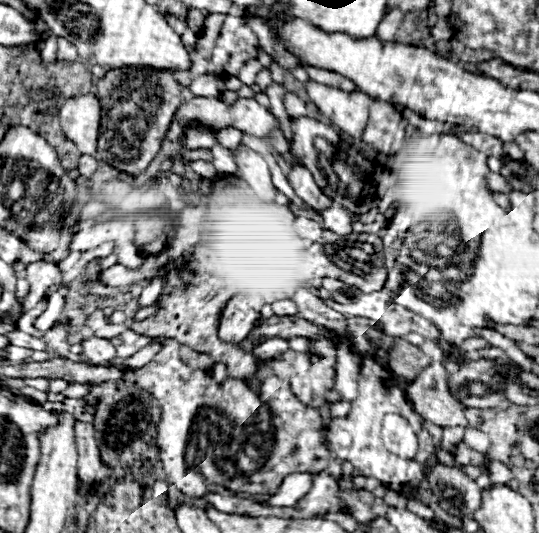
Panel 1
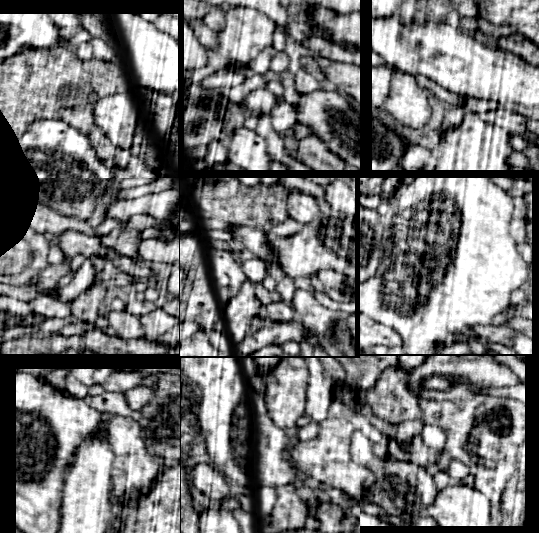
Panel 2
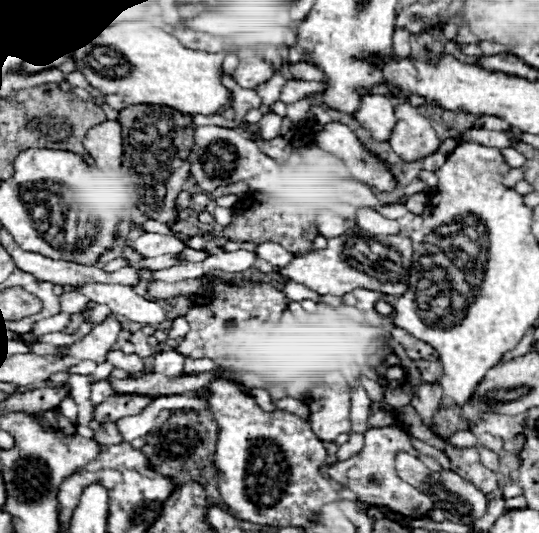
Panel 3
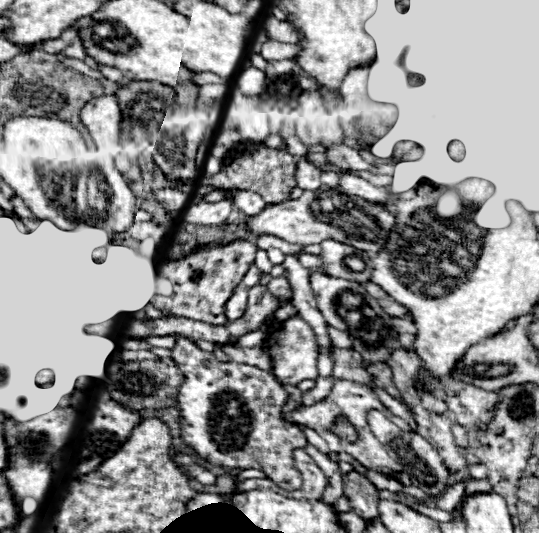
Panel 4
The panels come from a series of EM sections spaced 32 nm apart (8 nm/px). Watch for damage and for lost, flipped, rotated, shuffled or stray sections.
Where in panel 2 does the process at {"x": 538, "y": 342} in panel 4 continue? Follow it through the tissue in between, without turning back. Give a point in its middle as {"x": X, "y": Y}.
{"x": 505, "y": 335}

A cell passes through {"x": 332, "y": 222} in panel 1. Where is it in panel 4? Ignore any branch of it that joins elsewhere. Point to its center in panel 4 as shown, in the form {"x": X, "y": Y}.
{"x": 354, "y": 184}

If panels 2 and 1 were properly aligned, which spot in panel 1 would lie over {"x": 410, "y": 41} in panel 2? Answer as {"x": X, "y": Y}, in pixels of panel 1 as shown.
{"x": 389, "y": 67}

